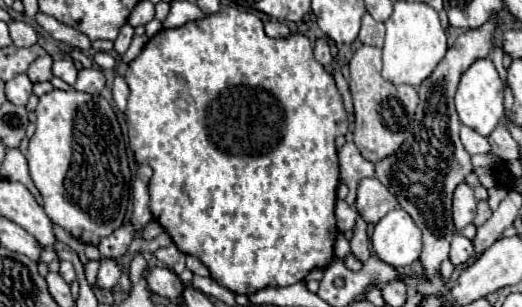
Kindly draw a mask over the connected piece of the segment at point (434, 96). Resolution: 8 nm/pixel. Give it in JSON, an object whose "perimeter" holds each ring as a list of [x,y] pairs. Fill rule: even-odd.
{"perimeter":[[[492,18],[484,26],[476,30],[468,30],[460,34],[452,48],[448,48],[446,58],[438,64],[438,70],[420,84],[420,104],[416,108],[416,118],[412,124],[412,136],[398,148],[396,154],[380,160],[376,164],[376,178],[396,194],[400,206],[412,216],[418,228],[424,234],[424,248],[420,254],[420,266],[426,280],[434,280],[438,276],[440,264],[448,258],[450,242],[454,238],[454,222],[452,222],[452,192],[464,182],[468,172],[472,172],[470,154],[464,150],[458,130],[460,120],[454,108],[454,92],[462,72],[478,58],[488,56],[492,52],[492,36],[496,32],[496,20]],[[464,162],[470,162],[470,170],[466,170]]]}

